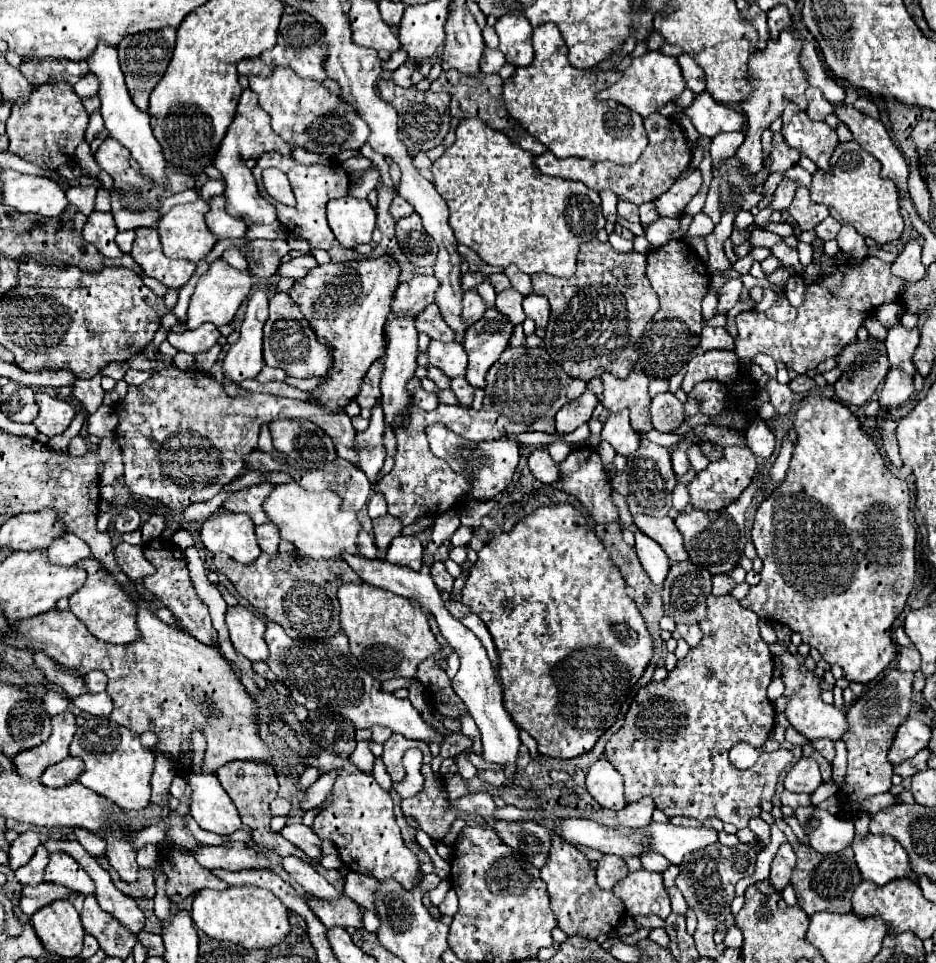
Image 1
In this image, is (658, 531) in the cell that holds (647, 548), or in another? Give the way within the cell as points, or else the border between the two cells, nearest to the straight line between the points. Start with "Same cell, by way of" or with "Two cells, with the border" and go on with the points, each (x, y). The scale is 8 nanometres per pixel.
Two cells, with the border (636, 530), (656, 541), (663, 548), (671, 562)

